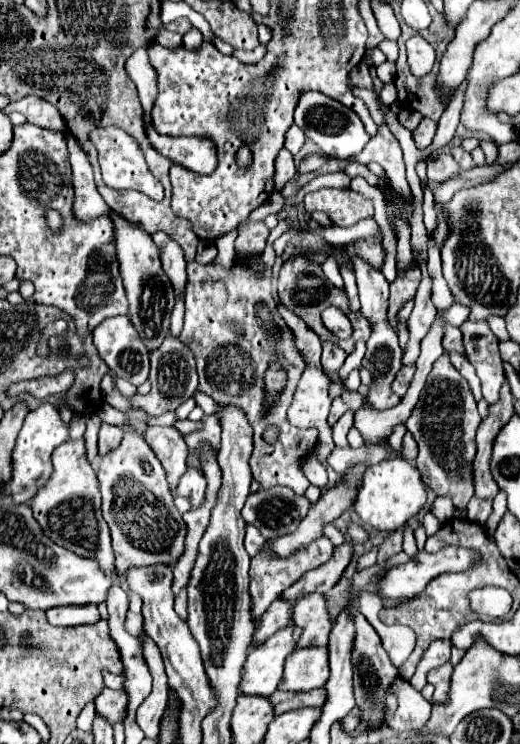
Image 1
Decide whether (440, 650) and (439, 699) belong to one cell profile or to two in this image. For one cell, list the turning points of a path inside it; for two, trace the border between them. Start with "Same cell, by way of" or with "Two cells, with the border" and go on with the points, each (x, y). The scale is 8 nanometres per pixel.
Two cells, with the border (429, 673), (429, 671), (432, 671), (433, 669), (440, 667), (441, 665), (443, 665), (443, 663), (449, 662)

